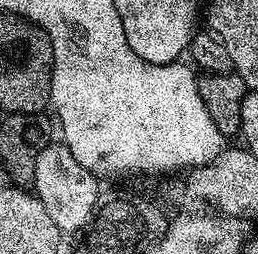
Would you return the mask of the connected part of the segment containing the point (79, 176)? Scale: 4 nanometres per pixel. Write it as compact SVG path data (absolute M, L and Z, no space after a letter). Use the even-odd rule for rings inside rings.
M52 143L39 150L35 164L35 179L33 192L41 203L45 203L45 211L53 223L57 223L60 234L75 233L78 229L86 230L92 217L96 214L100 202L98 178L88 169L83 169L81 163L62 143Z

